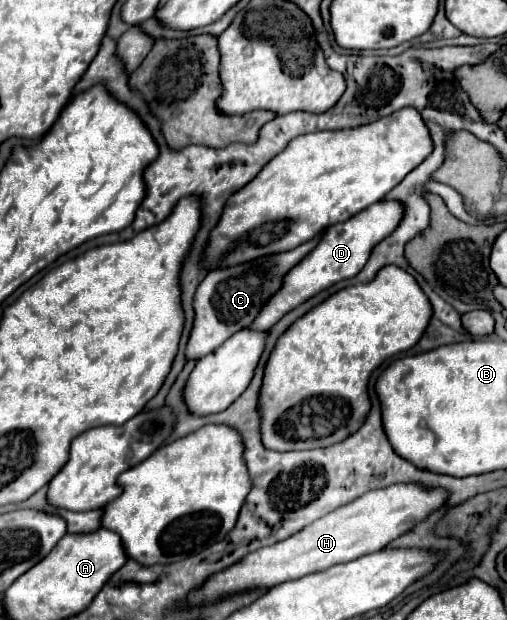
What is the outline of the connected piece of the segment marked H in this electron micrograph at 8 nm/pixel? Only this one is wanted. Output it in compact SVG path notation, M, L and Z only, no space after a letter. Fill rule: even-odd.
M393 484L389 488L367 492L365 496L337 508L329 516L309 524L297 536L291 536L269 548L261 548L245 556L245 560L225 568L225 572L213 574L199 592L191 594L193 604L211 602L227 592L249 588L273 588L281 582L303 578L317 570L325 570L333 564L355 560L363 554L383 550L389 542L409 532L415 524L423 522L429 514L439 510L449 498L443 488L417 488L417 484Z

